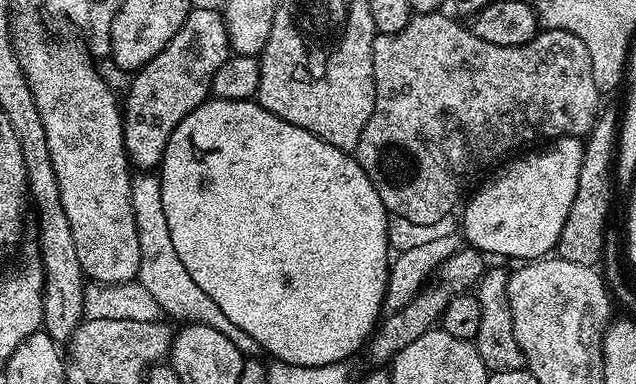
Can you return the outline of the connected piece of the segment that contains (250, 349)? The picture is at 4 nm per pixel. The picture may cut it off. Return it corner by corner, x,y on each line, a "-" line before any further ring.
142,172
133,177
131,205
134,206
135,225
138,226
139,240
139,274
137,281
157,299
161,311
180,319
180,322
204,324
218,330
230,339
245,359
255,359
261,355
260,344
246,330
234,326
222,310
218,310
214,298
199,289
194,278
186,271
181,258
175,253
174,242
170,241
170,230
166,223
166,214
162,207
161,184
159,177
150,172

